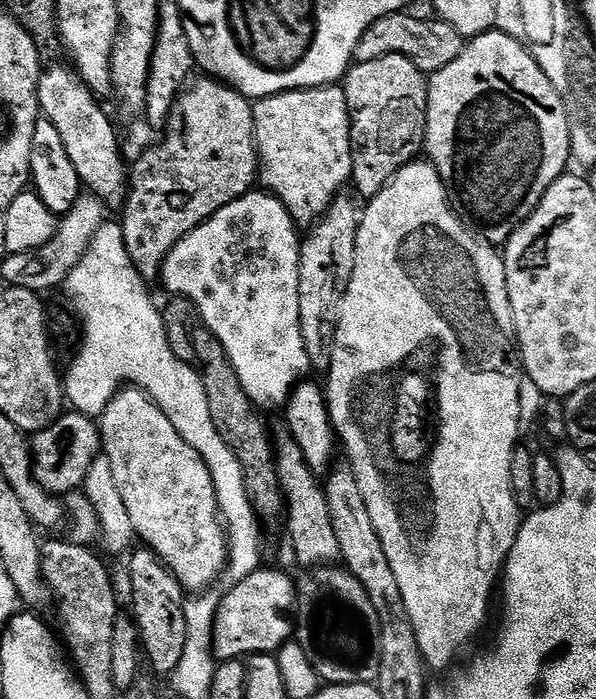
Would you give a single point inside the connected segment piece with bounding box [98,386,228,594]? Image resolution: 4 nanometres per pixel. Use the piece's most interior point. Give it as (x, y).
(169, 492)

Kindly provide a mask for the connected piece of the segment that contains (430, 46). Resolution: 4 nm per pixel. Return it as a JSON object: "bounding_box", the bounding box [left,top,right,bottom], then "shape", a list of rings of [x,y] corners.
{"bounding_box":[354,11,465,74],"shape":[[[405,11],[391,12],[389,16],[378,18],[378,22],[374,22],[368,27],[366,34],[362,34],[354,60],[355,63],[361,64],[374,62],[374,58],[398,54],[410,58],[410,62],[414,62],[414,66],[418,66],[420,72],[431,74],[442,70],[442,66],[450,66],[450,62],[454,62],[454,58],[462,54],[465,43],[465,37],[460,36],[458,30],[454,30],[454,26],[450,26],[442,19],[418,21],[408,17]]]}

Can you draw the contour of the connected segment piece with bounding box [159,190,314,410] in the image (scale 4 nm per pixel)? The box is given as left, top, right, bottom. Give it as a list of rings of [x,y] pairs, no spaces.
[[[263,190],[247,192],[242,198],[222,206],[202,226],[190,230],[166,258],[159,279],[172,298],[190,301],[200,312],[208,329],[222,342],[242,390],[257,409],[280,408],[288,403],[292,389],[305,379],[313,357],[306,354],[302,342],[302,322],[298,314],[298,270],[301,233],[277,196]]]

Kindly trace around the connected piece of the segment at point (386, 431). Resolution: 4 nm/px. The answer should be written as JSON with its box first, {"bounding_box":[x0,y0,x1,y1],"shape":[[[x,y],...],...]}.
{"bounding_box":[326,162,525,672],"shape":[[[413,162],[407,164],[400,173],[381,190],[377,196],[371,197],[367,201],[368,209],[363,209],[360,225],[358,226],[358,242],[356,243],[356,261],[354,262],[354,274],[348,283],[348,289],[344,292],[344,301],[340,303],[340,317],[336,323],[336,333],[334,334],[334,346],[328,368],[328,384],[326,383],[326,395],[328,398],[328,413],[332,419],[333,429],[338,437],[339,443],[348,451],[347,463],[358,482],[358,490],[362,490],[362,498],[366,498],[366,510],[370,510],[370,522],[374,522],[374,530],[378,530],[378,538],[382,538],[382,550],[386,550],[386,558],[390,562],[390,567],[394,569],[394,578],[398,578],[398,587],[402,590],[402,602],[406,602],[406,614],[410,614],[410,622],[414,626],[414,634],[418,638],[418,646],[424,655],[425,665],[436,672],[443,668],[448,668],[468,647],[472,644],[472,639],[484,628],[484,623],[488,620],[488,607],[492,604],[492,587],[497,587],[501,579],[504,565],[508,563],[508,556],[512,552],[512,547],[516,541],[516,536],[520,533],[522,523],[522,510],[516,504],[516,499],[510,486],[510,462],[515,454],[518,445],[521,443],[520,431],[520,387],[525,380],[524,369],[520,362],[520,349],[516,346],[516,331],[514,330],[514,314],[510,310],[510,294],[508,293],[508,279],[506,278],[506,266],[504,257],[487,240],[481,238],[469,225],[465,224],[456,211],[448,203],[448,191],[444,189],[442,178],[438,170],[427,162]]]}

